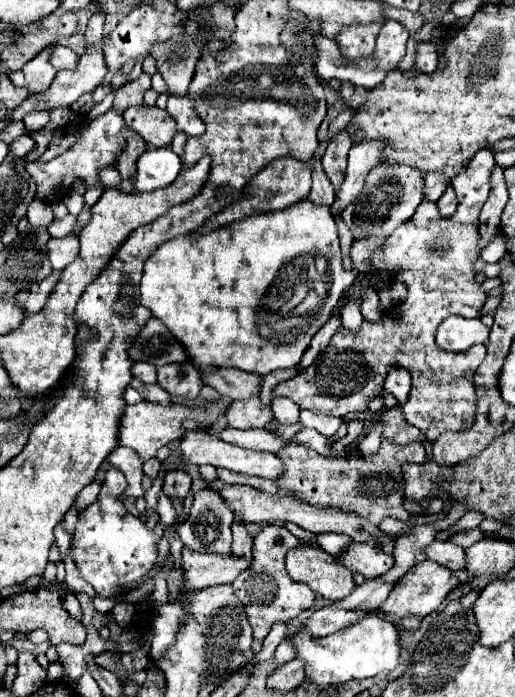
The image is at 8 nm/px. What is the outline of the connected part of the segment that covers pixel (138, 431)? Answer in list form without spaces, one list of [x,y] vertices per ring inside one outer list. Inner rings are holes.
[[[220,398],[206,412],[202,408],[192,410],[192,408],[186,408],[182,404],[172,404],[168,408],[160,406],[160,404],[152,404],[152,402],[124,406],[122,416],[120,416],[120,428],[118,428],[118,444],[132,448],[140,456],[140,460],[146,462],[146,460],[156,456],[158,448],[162,448],[174,440],[180,440],[184,436],[184,430],[200,430],[196,426],[196,422],[214,424],[226,406],[228,406],[228,398]]]

